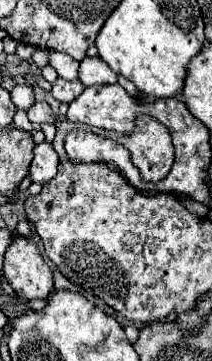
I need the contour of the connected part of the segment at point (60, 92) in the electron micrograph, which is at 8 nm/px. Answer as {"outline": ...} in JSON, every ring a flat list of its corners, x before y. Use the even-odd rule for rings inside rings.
{"outline":[[58,79,52,87,52,97,60,103,72,103,80,93,84,91,84,85,76,79,76,81,66,81,66,79]]}

